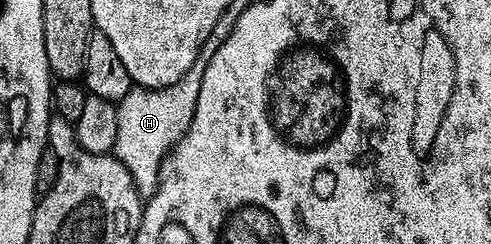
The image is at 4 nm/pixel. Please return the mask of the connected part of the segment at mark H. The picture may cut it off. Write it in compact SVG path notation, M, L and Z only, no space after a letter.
M203 56L194 59L190 71L170 87L142 89L133 87L116 105L118 135L114 139L112 153L126 167L130 179L134 179L138 195L147 199L156 194L160 185L160 168L164 158L184 138L185 131L194 119L194 107L198 103L198 91L202 75L208 66Z

